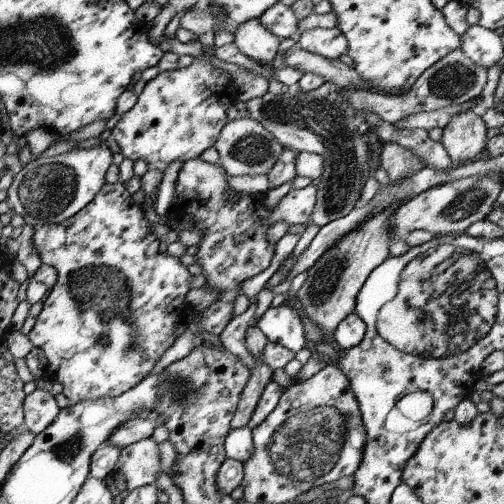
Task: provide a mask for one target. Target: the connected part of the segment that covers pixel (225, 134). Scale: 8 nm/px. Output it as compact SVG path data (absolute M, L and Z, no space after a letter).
M251 117L228 121L220 131L214 148L219 154L219 164L229 176L234 177L267 174L283 151L283 145L278 139L263 124Z

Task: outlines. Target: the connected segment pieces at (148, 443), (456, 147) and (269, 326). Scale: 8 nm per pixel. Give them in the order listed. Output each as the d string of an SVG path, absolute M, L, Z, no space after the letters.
M148 437L121 448L118 471L126 478L127 492L156 482L161 458L157 443Z
M470 109L448 121L440 142L454 164L466 164L484 155L488 142L487 130L481 116Z
M287 304L270 306L257 320L257 327L267 336L268 342L282 345L295 354L306 344L304 327L296 307Z

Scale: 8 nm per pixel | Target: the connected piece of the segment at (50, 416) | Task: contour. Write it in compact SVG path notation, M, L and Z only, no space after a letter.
M43 390L26 395L23 402L23 426L32 434L40 434L60 412L54 396Z

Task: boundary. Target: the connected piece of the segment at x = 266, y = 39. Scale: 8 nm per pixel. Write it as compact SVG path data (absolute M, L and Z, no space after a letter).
M258 18L249 19L236 26L235 45L244 56L261 65L272 65L277 56L280 40Z

